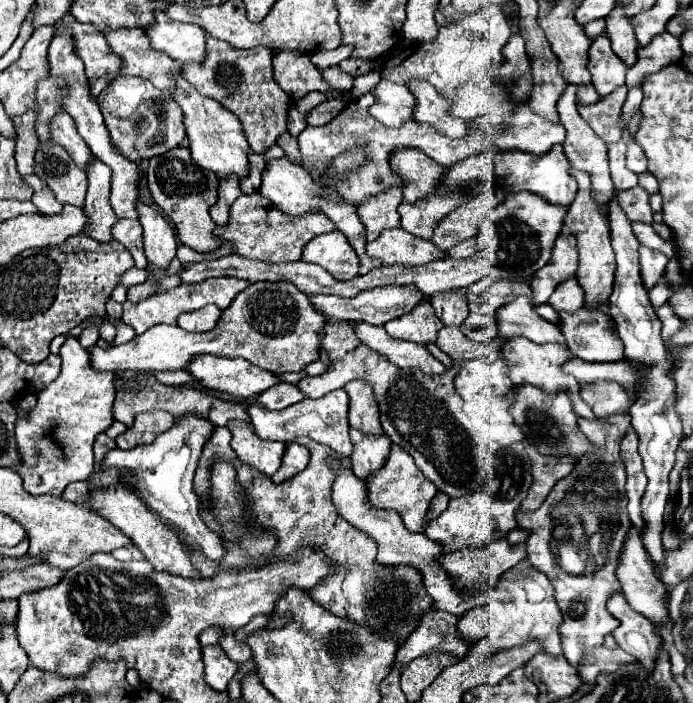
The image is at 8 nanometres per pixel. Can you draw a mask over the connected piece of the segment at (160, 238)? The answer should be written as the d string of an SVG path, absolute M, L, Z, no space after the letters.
M138 203L138 213L138 219L144 227L144 249L148 261L158 267L168 267L178 249L176 231L162 213L144 203Z

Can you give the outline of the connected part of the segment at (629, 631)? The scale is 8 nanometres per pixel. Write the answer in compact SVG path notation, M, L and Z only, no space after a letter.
M616 593L608 601L608 611L620 621L620 627L612 633L616 643L634 655L644 667L654 669L662 647L662 637L656 627L646 617L636 613L622 593Z

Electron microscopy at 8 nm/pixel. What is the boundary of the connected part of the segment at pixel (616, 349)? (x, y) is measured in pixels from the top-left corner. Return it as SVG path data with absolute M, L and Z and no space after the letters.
M580 309L578 313L560 313L562 333L568 339L572 355L584 361L620 361L624 359L622 339L614 331L614 321L606 313Z

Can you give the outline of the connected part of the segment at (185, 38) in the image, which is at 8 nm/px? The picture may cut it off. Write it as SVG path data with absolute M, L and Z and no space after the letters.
M158 13L154 29L146 29L154 49L168 53L180 63L202 63L206 57L206 35L190 23L180 23Z

